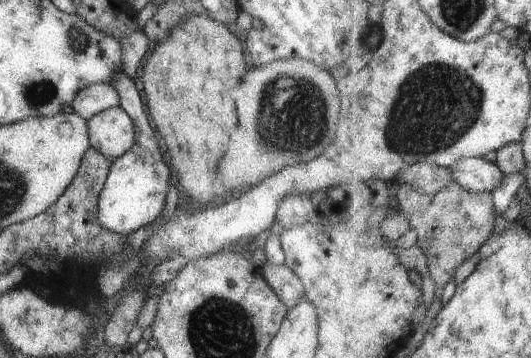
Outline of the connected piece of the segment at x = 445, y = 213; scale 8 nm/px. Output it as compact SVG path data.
M450 182L436 195L416 191L407 183L393 196L393 206L400 209L417 232L417 245L426 253L429 273L436 287L444 287L453 279L456 269L470 259L490 238L494 231L495 195L492 192L473 192L458 182Z

